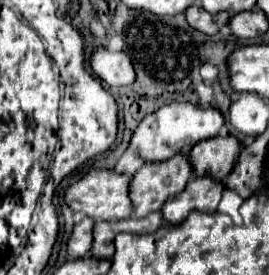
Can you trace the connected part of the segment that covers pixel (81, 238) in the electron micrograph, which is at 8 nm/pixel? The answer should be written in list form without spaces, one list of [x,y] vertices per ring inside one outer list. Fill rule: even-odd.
[[[80,216],[76,218],[76,226],[74,232],[68,240],[68,254],[74,258],[86,256],[90,254],[92,248],[92,228],[94,228],[94,220],[88,220],[88,216]]]

